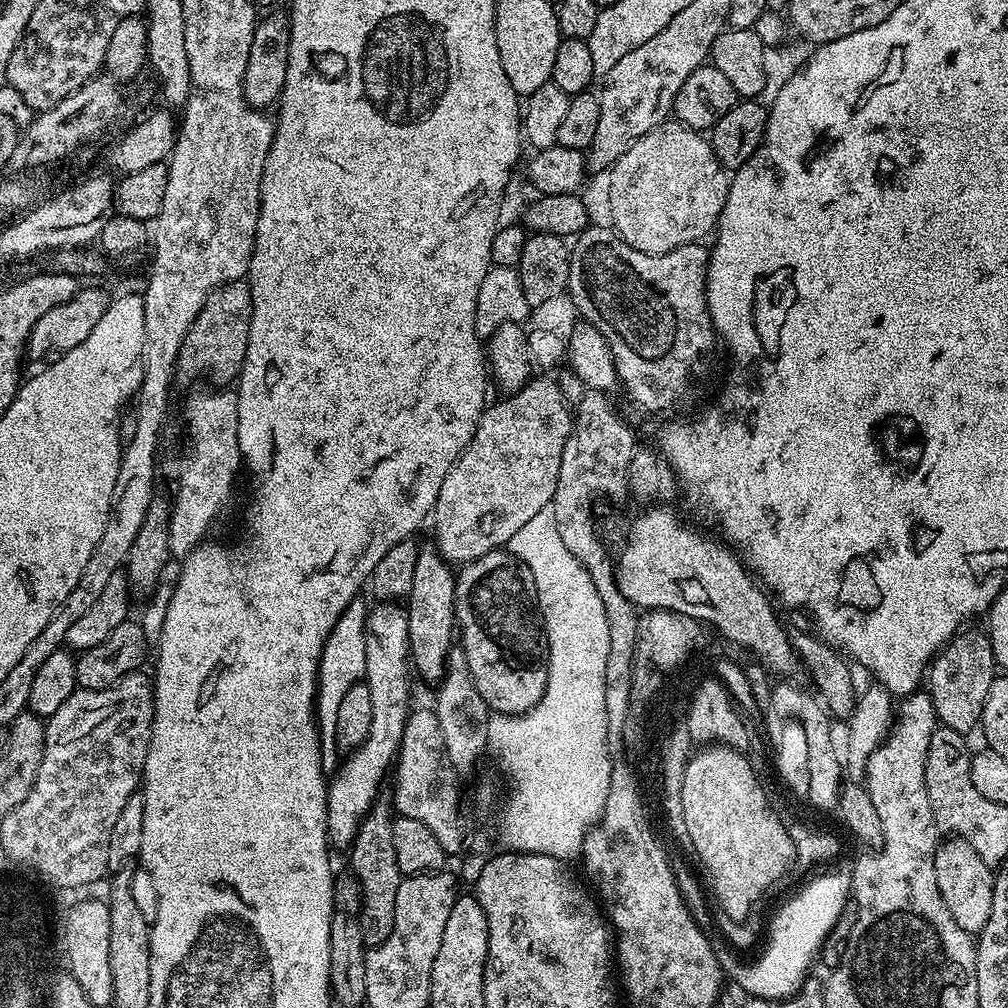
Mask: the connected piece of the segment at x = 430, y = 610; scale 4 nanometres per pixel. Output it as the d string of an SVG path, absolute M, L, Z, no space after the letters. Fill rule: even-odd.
M421 547L418 560L415 563L414 582L411 583L410 592L406 597L406 611L408 613L408 651L410 664L415 675L420 676L431 686L439 685L446 670L446 658L454 647L454 637L458 632L456 622L456 572L453 565L442 559L435 547Z

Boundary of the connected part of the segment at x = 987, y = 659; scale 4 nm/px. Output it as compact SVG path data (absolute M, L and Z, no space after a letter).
M961 630L936 653L927 673L926 691L932 700L937 721L950 730L968 734L981 723L986 706L986 694L998 675L998 665L992 653L987 631Z

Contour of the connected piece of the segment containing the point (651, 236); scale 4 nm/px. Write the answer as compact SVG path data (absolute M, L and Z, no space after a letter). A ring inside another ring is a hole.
M665 122L647 132L606 173L608 179L608 208L612 211L611 227L621 240L634 250L642 250L651 256L666 254L683 244L703 241L703 236L713 235L720 221L722 208L728 197L729 173L714 154L711 143L704 140L695 128L687 128L679 122Z

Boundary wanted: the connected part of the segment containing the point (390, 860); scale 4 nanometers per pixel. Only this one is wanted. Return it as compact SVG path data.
M384 798L377 799L366 818L358 826L358 834L352 840L351 875L356 877L362 890L360 925L365 945L387 944L398 928L398 901L402 896L402 874L398 870L398 857L394 854L394 808Z

